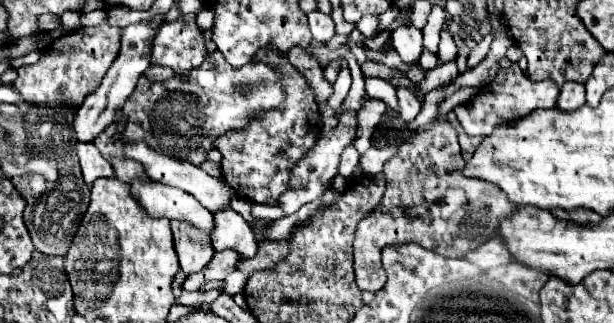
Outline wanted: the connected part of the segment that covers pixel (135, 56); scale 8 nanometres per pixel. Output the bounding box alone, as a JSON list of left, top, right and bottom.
[74,16,162,142]

